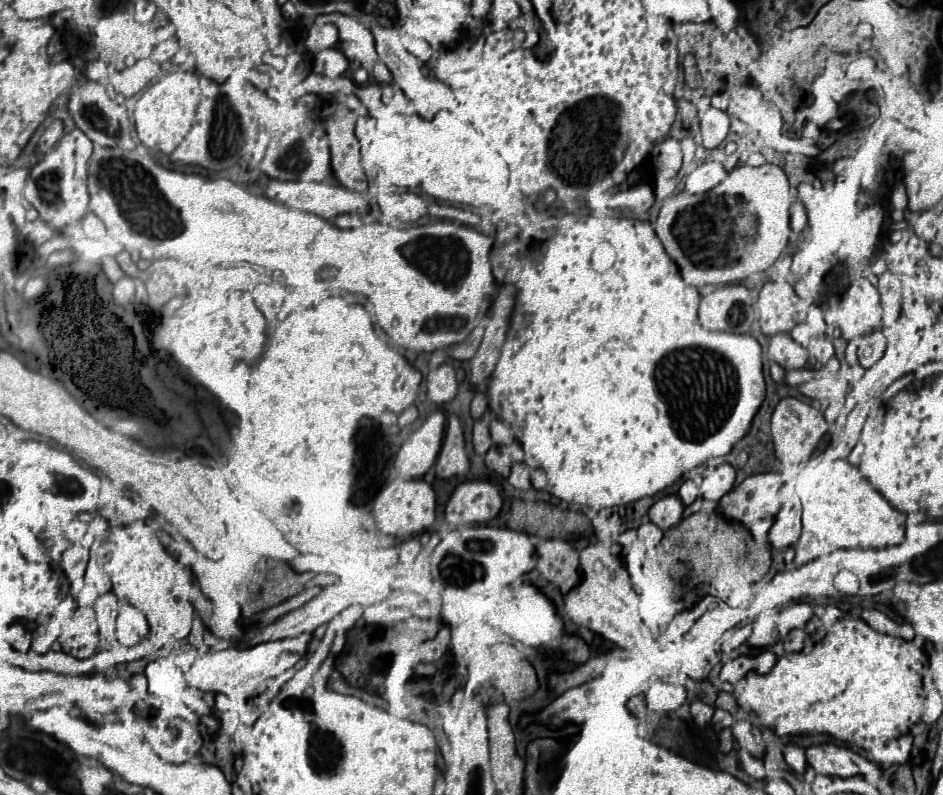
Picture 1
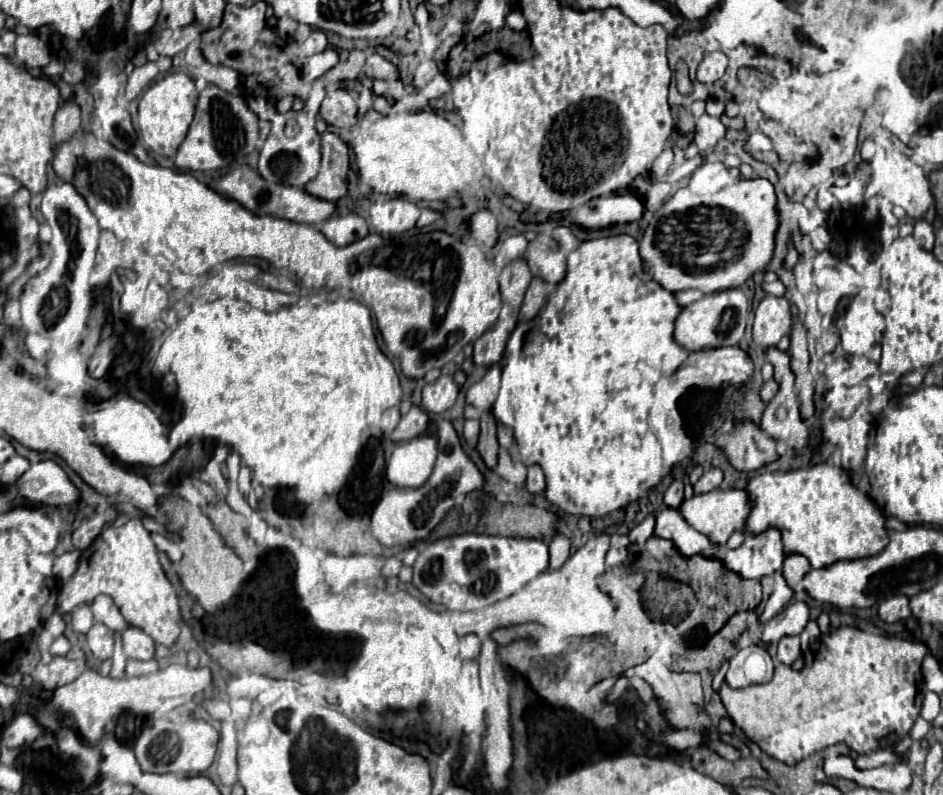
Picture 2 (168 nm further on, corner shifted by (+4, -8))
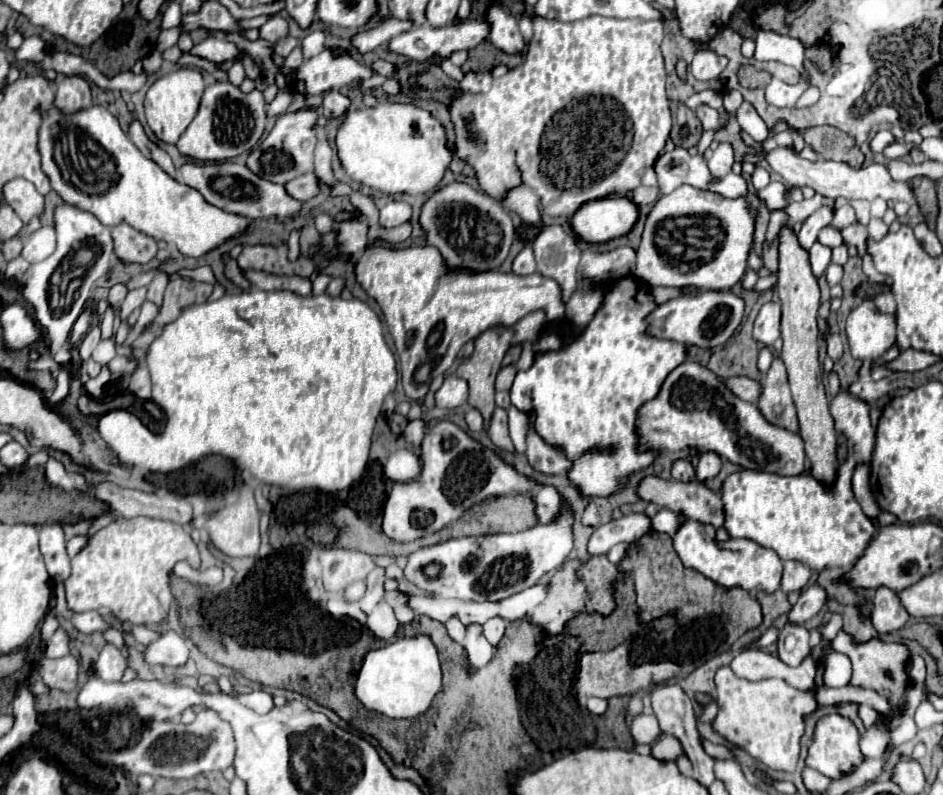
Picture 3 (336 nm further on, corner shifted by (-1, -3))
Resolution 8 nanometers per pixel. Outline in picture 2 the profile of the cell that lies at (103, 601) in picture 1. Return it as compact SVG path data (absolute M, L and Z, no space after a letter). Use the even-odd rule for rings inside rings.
M94 624L86 634L88 650L98 660L108 660L114 646L114 632L102 624Z

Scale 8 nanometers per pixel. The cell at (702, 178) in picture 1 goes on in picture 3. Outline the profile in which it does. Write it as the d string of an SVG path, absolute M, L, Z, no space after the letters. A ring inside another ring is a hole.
M721 143L713 151L713 157L707 161L707 165L709 165L709 171L711 171L713 179L721 181L731 171L731 165L733 165L733 149L731 149L731 145Z

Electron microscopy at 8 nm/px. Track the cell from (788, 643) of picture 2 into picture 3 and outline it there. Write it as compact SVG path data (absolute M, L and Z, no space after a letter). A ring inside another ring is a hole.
M787 623L779 633L779 659L791 667L797 667L809 655L809 631L803 625Z

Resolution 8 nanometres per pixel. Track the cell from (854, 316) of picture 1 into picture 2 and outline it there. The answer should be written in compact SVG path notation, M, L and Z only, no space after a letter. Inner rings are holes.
M856 296L846 314L840 318L838 330L842 338L842 350L848 356L860 356L878 342L884 330L884 318L870 300Z

